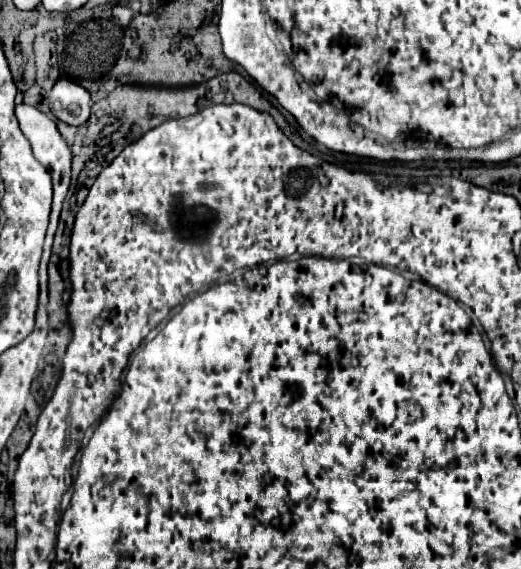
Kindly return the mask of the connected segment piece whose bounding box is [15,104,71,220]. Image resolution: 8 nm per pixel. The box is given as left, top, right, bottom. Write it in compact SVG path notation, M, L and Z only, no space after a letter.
M19 104L19 106L15 106L15 116L19 120L23 136L31 142L35 158L47 168L47 172L53 178L53 206L51 206L53 216L51 216L51 220L55 220L59 210L61 210L61 202L63 202L63 198L69 190L69 182L71 182L71 152L69 152L65 140L61 138L61 134L57 132L55 122L47 114L43 114L41 110L37 110L33 106L27 106L27 104Z

